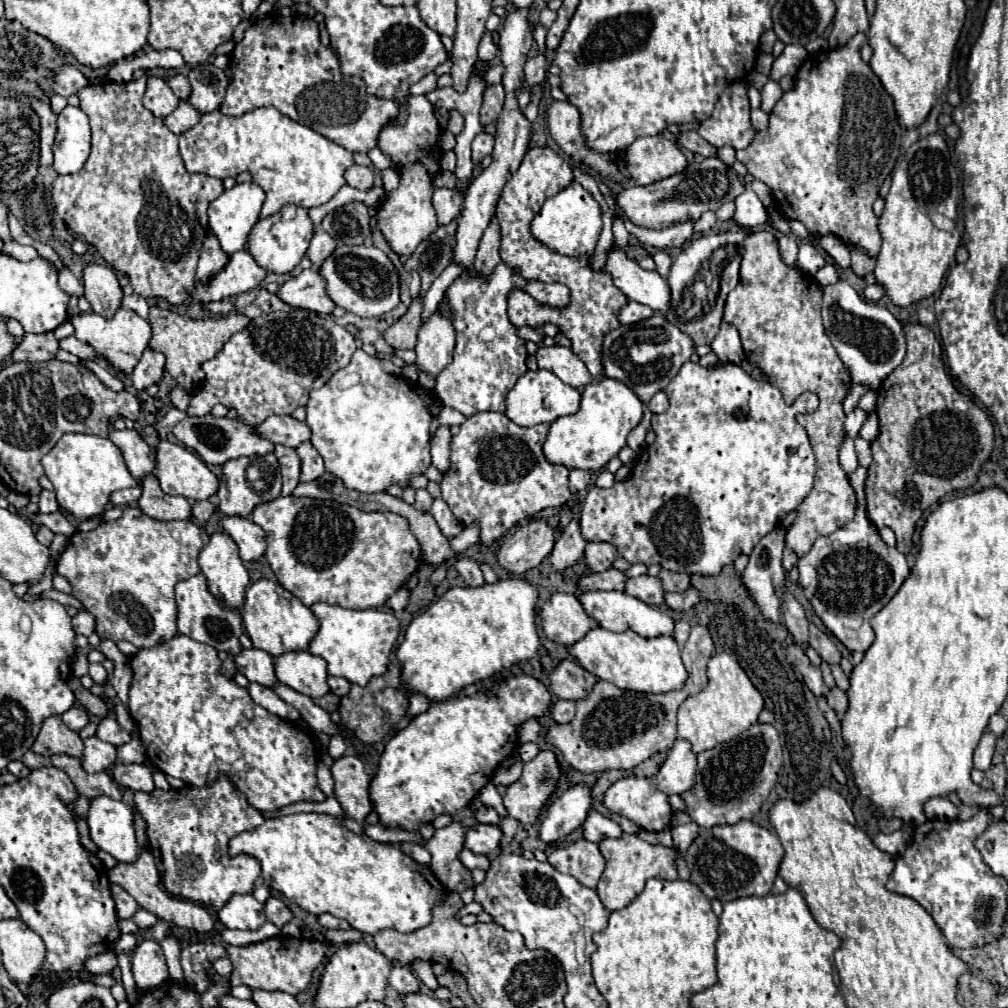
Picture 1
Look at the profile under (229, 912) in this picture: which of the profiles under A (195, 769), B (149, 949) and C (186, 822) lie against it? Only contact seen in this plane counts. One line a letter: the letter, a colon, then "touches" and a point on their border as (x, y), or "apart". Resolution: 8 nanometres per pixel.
A: apart
B: apart
C: touches (230, 897)

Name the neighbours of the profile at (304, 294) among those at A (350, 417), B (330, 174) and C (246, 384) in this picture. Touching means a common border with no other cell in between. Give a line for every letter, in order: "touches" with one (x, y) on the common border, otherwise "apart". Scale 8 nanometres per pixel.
A: apart
B: apart
C: touches (309, 310)

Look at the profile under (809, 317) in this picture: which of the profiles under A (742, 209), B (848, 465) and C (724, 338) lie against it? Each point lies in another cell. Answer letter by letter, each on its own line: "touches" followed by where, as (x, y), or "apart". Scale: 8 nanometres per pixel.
A: touches (760, 226)
B: touches (838, 458)
C: touches (738, 334)

